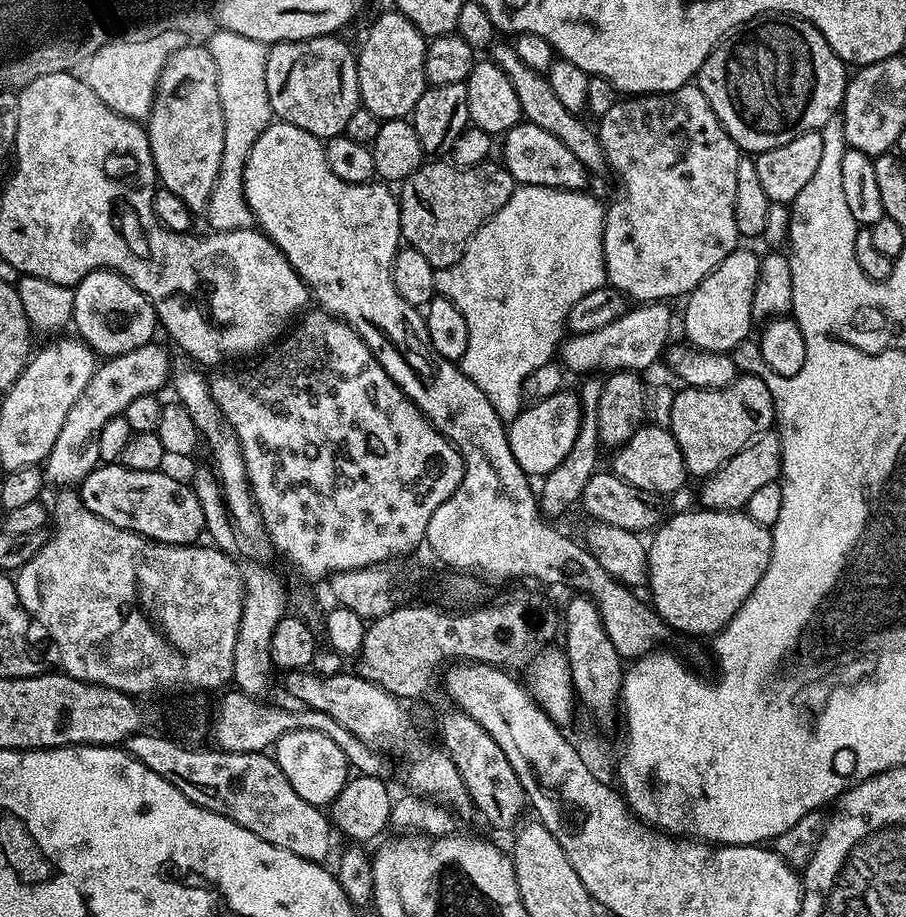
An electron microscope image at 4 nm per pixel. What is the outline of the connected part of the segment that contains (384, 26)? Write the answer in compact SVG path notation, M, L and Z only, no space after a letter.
M399 10L391 11L382 13L373 22L364 45L358 48L356 58L361 105L371 110L381 122L411 117L412 111L418 106L418 98L422 98L426 87L426 37Z

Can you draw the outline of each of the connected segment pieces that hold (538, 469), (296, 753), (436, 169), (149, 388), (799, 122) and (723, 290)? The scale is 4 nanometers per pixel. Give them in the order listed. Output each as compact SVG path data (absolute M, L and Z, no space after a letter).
M571 390L529 403L506 428L510 450L518 466L522 466L522 470L532 478L543 478L553 472L562 462L562 458L570 454L574 438L578 438L581 415L581 397L577 393L575 396Z
M308 728L287 732L274 745L276 765L282 774L286 774L290 786L294 786L306 802L317 806L331 805L349 781L348 756L344 752L345 749L333 738Z
M451 162L445 164L421 163L414 174L403 181L401 192L398 192L400 205L400 234L407 247L418 250L432 268L451 268L462 258L470 238L484 225L492 215L512 197L512 191L518 186L509 172L499 163L485 162L475 168L458 168Z
M150 343L139 347L138 350L128 351L125 355L118 355L103 361L96 369L87 384L86 390L79 395L78 402L66 414L66 421L62 424L62 431L57 441L51 447L50 454L44 464L52 466L54 462L93 462L95 466L100 462L100 431L112 417L121 415L126 406L136 398L148 396L159 391L165 380L170 376L168 370L168 356L158 347L157 343Z
M768 18L747 30L741 31L739 34L733 35L731 38L725 39L723 43L713 48L706 58L706 62L702 62L694 80L702 90L702 94L706 94L706 102L710 102L710 110L714 110L718 122L726 130L726 134L730 134L730 138L735 142L741 153L759 154L766 150L774 150L774 146L786 146L786 142L794 142L794 138L798 138L807 132L820 132L826 126L826 122L833 120L837 113L841 111L844 103L844 92L848 89L850 76L849 73L846 74L844 71L846 71L844 61L836 57L834 50L826 42L826 38L822 38L822 34L813 24L795 18Z
M737 250L730 253L693 292L687 293L688 305L684 308L684 332L688 335L689 342L693 344L689 344L693 349L704 354L728 354L733 351L731 348L738 347L747 338L748 331L754 323L752 303L759 273L760 256L757 253Z

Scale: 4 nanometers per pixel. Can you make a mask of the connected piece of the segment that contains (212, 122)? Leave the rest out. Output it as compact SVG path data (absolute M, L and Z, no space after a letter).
M185 45L169 58L147 124L159 183L181 198L190 213L203 215L220 173L224 149L224 115L216 85L216 64L205 45Z

